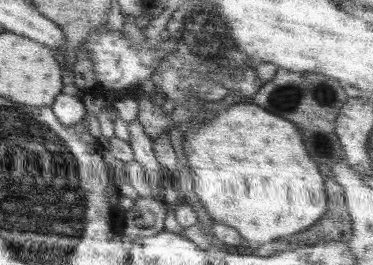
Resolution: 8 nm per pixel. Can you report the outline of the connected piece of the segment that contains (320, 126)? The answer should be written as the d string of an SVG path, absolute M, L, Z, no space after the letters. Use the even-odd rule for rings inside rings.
M278 67L272 80L264 83L251 100L254 104L270 110L272 114L278 114L280 118L290 118L290 122L296 122L302 130L306 150L310 150L314 162L326 166L334 160L345 159L344 150L335 132L335 120L348 98L342 82L328 75Z

